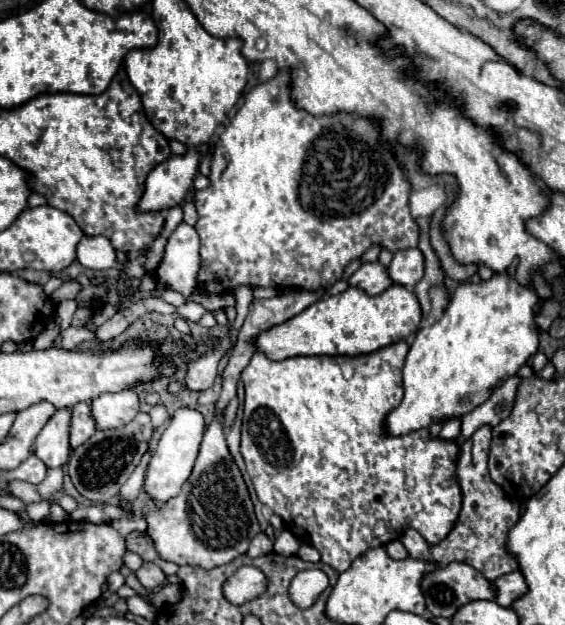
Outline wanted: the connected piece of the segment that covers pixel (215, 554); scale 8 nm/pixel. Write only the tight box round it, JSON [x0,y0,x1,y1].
[147,413,261,569]

